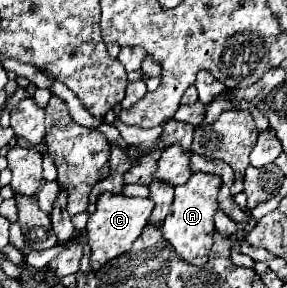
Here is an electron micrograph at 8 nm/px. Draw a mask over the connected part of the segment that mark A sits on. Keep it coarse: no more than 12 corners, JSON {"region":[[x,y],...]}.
{"region":[[193,172],[175,188],[161,234],[203,266],[221,178]]}

